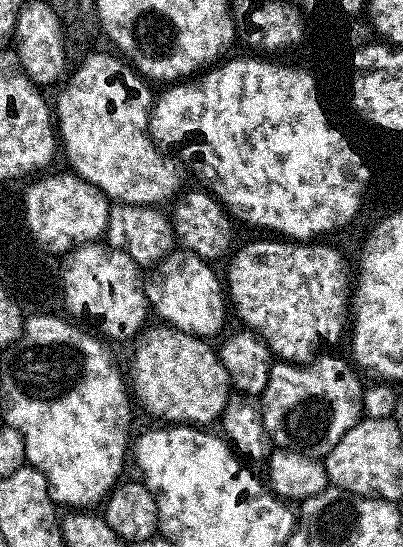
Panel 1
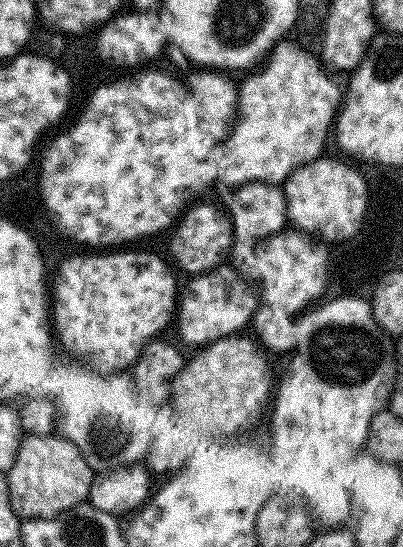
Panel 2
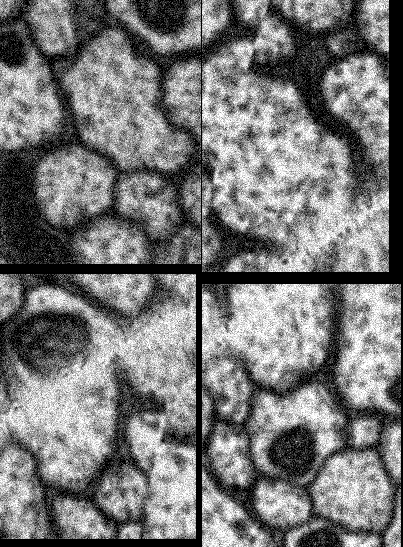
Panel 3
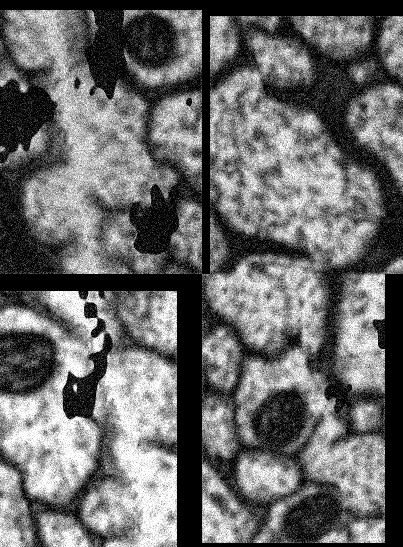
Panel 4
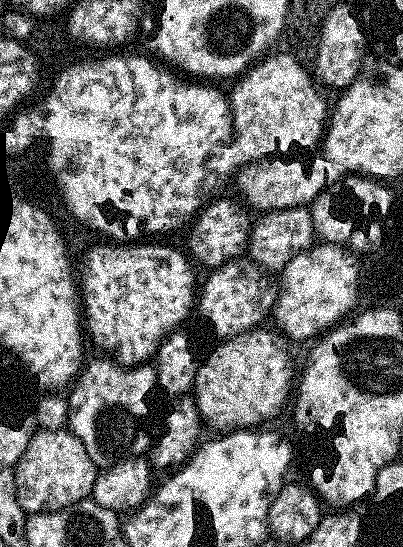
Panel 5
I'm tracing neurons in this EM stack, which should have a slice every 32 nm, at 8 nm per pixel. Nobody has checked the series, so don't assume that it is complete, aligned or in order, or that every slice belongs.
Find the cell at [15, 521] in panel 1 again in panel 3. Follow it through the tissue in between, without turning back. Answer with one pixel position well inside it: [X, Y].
[8, 486]

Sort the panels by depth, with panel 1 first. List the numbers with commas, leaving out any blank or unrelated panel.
1, 5, 4, 3, 2

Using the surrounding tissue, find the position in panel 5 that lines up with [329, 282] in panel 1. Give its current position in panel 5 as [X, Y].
[99, 283]

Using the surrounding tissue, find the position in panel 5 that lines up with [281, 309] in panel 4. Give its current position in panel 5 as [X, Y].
[121, 321]

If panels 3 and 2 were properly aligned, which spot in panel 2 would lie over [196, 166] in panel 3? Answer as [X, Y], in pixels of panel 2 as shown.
[214, 205]

